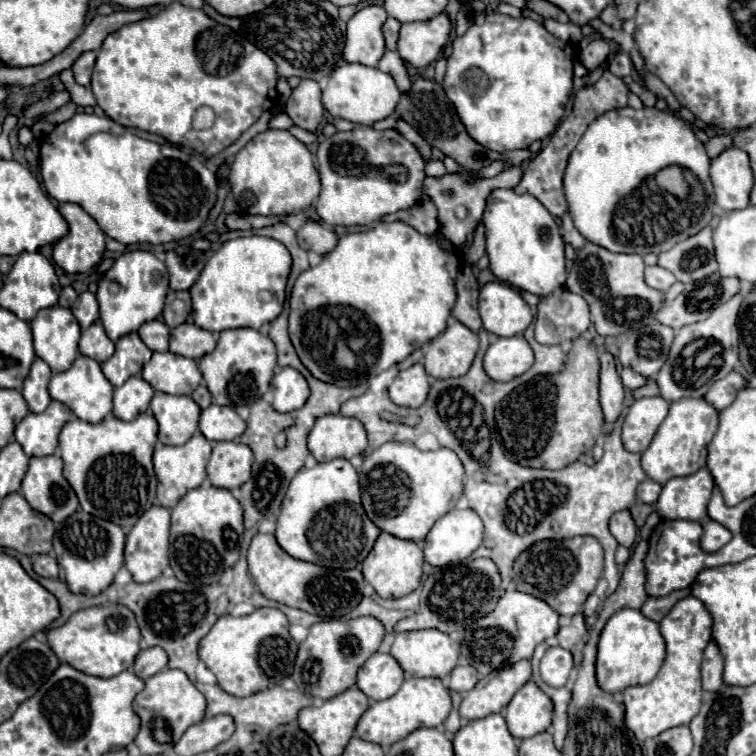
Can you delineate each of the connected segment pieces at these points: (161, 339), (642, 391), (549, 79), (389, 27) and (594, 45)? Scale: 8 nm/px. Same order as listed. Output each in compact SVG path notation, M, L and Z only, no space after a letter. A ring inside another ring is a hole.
M148 321L138 329L140 339L144 339L144 343L148 343L150 351L168 351L168 337L170 337L170 329L166 323L162 321Z
M648 379L648 383L644 387L638 387L636 391L632 391L634 399L642 399L642 397L652 397L652 395L659 395L659 388L654 379Z
M492 13L482 25L472 25L462 37L456 37L452 47L454 53L448 57L442 87L474 141L488 149L506 153L524 149L536 139L546 139L556 129L572 91L574 47L570 43L556 39L532 19L512 19L508 15Z
M388 17L384 21L384 27L382 27L382 35L384 35L384 41L386 41L386 47L388 49L396 49L396 39L398 39L398 31L400 31L400 21L396 21L394 17Z
M596 39L596 41L590 41L582 51L580 51L580 61L582 65L592 71L596 69L606 57L610 55L610 43L606 39Z

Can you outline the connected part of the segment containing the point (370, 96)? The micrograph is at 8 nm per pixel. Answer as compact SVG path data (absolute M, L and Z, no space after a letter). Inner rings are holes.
M344 63L328 79L326 89L322 91L322 105L334 119L346 119L358 125L374 125L390 117L400 101L400 91L392 75L382 73L376 67L366 67L360 63Z

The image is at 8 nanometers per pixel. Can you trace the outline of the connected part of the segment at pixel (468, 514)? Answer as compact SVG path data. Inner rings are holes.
M452 509L440 517L424 543L424 559L434 567L468 559L482 543L484 525L472 509Z

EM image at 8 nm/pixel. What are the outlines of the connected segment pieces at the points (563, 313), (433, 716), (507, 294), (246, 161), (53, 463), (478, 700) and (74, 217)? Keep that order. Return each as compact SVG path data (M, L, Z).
M560 291L552 293L548 297L542 297L538 303L538 313L536 313L536 341L542 345L558 345L566 339L576 339L590 327L590 311L586 301L570 291Z
M406 677L398 693L384 701L372 703L366 713L360 717L356 725L356 735L364 741L378 743L380 747L390 747L392 743L404 739L408 733L420 729L420 727L438 727L446 721L448 713L452 709L450 701L450 691L442 685L440 679L428 677L428 679L418 679L418 677Z
M500 281L486 283L480 289L478 311L484 329L498 337L522 335L534 319L532 309L522 295L514 287Z
M266 129L240 149L230 165L228 181L240 211L250 215L302 213L320 193L320 179L312 161L312 153L304 143L280 129Z
M56 455L30 457L20 493L32 509L48 515L54 523L62 523L78 507L76 493L62 475L62 459Z
M518 661L500 671L492 671L468 691L460 703L460 717L464 719L482 719L492 713L502 713L510 703L512 695L530 681L530 661Z
M62 203L58 211L64 215L70 231L54 243L52 259L66 273L86 273L98 265L104 255L104 231L76 203Z

